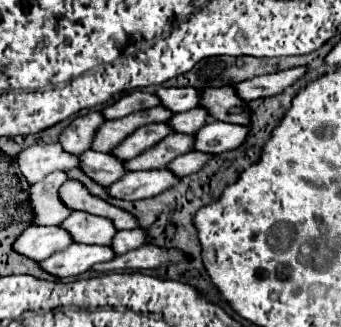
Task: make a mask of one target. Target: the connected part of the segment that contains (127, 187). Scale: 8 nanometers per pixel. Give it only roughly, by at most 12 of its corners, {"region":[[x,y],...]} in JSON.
{"region":[[166,168],[126,172],[110,198],[144,200],[176,180]]}

